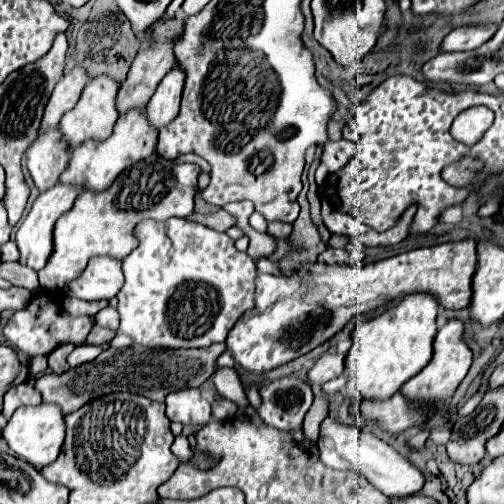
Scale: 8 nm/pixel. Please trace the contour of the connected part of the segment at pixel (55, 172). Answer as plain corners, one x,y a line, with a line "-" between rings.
59,130
39,136
25,154
29,174
39,192
45,192
59,182
59,172
63,172
69,160
69,152
63,152
63,148
55,144
55,136
59,136

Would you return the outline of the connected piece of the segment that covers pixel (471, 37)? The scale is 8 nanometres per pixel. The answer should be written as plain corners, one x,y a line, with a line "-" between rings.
483,24
483,26
459,26
451,30
443,42
441,52
459,52
459,50
475,50
483,42
487,42
497,30
497,24

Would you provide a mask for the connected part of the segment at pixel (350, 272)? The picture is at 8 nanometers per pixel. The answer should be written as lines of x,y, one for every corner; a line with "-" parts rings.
463,240
417,248
365,264
363,268
353,264
309,262
301,264
289,276
259,274
255,308
247,312
247,316
241,316
235,328
231,328
227,336
227,348
243,370
263,374
331,340
357,314
373,312
407,294
427,292
435,296
443,308
467,308
475,264
475,242

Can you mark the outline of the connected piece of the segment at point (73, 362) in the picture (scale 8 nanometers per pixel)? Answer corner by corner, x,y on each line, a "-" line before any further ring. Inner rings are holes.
91,344
77,346
77,348
69,354
67,362
69,362
69,366
79,366
79,364
91,362
95,356
99,356
99,352
101,352
101,350
103,350
101,346
91,346

